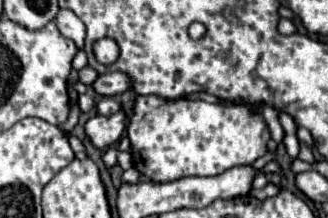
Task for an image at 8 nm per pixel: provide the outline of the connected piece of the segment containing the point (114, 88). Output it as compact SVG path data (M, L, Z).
M114 71L114 73L106 73L106 75L98 75L98 79L90 85L98 95L104 97L112 97L112 95L120 95L126 89L130 89L130 79L126 73Z

